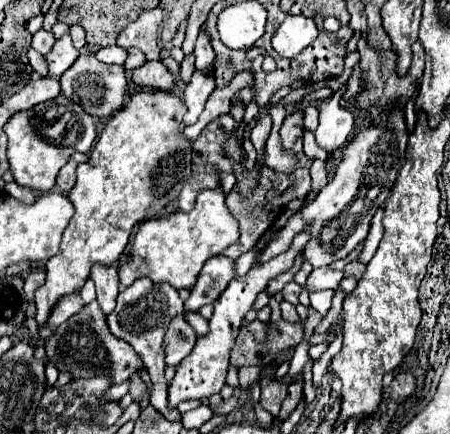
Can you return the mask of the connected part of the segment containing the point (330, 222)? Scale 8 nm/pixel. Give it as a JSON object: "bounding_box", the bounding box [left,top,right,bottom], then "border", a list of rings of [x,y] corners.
{"bounding_box":[259,109,409,267],"border":[[[393,109],[381,125],[359,131],[357,137],[345,147],[343,161],[339,163],[335,177],[319,191],[311,203],[289,217],[289,221],[277,231],[275,239],[271,239],[271,243],[267,243],[267,247],[261,251],[259,263],[265,263],[269,257],[287,251],[287,247],[291,247],[291,239],[299,231],[309,233],[305,257],[311,259],[313,267],[345,259],[357,247],[357,243],[367,237],[371,217],[381,207],[381,203],[385,203],[387,195],[391,195],[399,167],[403,167],[407,137],[409,133],[405,127],[403,109]]]}

